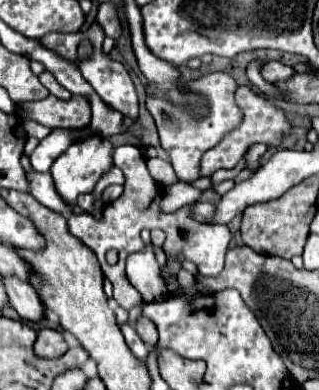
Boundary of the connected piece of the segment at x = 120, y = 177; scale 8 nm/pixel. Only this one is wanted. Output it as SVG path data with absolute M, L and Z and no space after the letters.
M113 167L106 172L105 175L103 175L102 178L96 183L95 189L92 192L93 197L95 199L99 198L109 183L124 185L125 177L123 173L121 173L121 169L118 167Z

